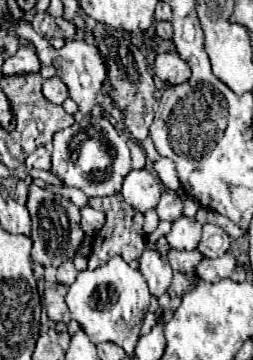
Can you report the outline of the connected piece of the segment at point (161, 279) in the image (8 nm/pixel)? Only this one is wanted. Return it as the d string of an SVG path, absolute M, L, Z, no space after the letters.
M153 249L143 251L143 255L139 257L139 271L143 273L143 277L149 283L149 289L155 297L159 297L161 293L165 293L169 289L173 271L171 271L169 261L163 255L159 255L157 251L153 251Z

